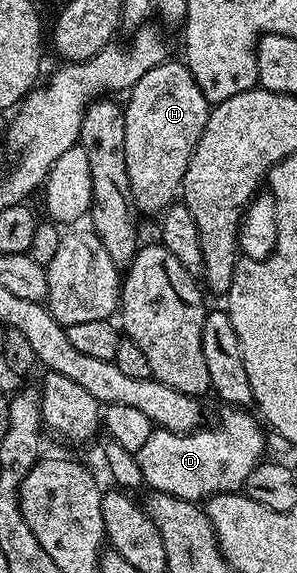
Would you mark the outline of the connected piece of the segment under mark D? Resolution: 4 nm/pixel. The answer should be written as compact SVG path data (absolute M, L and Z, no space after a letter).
M244 408L222 410L221 425L214 429L198 427L192 433L172 433L154 428L147 443L135 454L145 485L152 492L200 502L215 493L236 493L244 486L247 475L263 460L266 430L262 422Z

